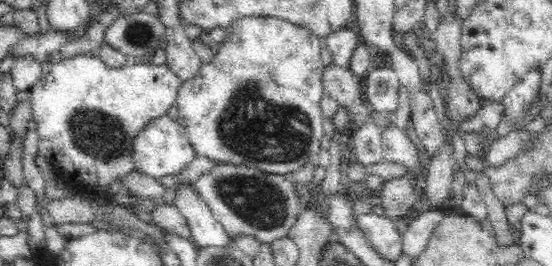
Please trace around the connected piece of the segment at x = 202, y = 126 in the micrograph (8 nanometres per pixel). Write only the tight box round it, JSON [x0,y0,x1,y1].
[174,17,323,176]

